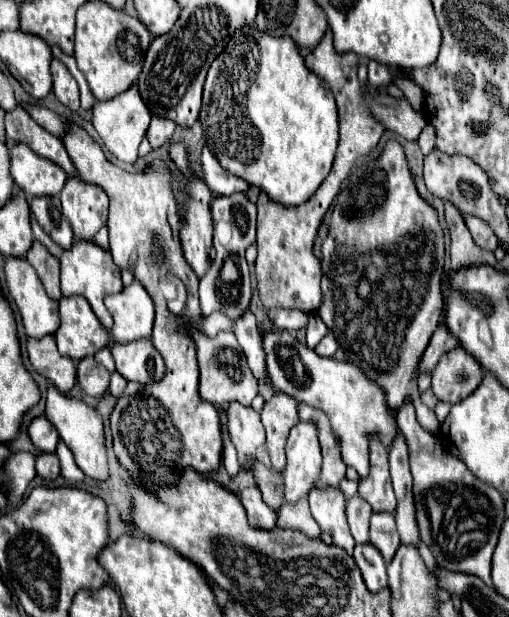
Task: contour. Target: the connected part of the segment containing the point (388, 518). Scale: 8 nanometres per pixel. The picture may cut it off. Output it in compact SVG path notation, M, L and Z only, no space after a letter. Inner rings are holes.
M380 512L380 514L372 516L372 520L370 520L370 542L380 550L384 562L390 564L398 546L400 546L394 514Z

